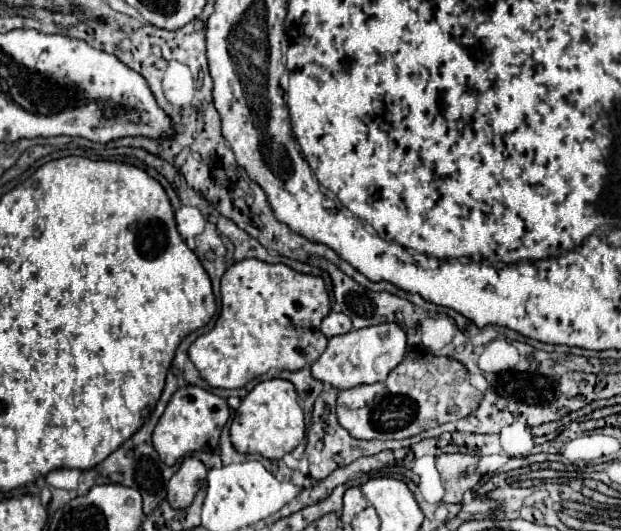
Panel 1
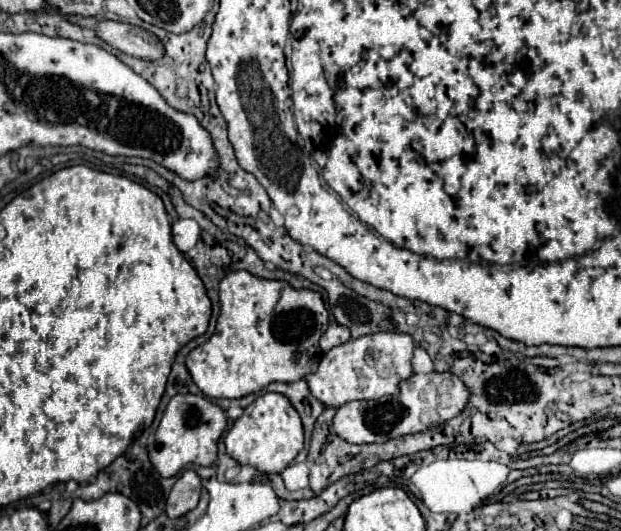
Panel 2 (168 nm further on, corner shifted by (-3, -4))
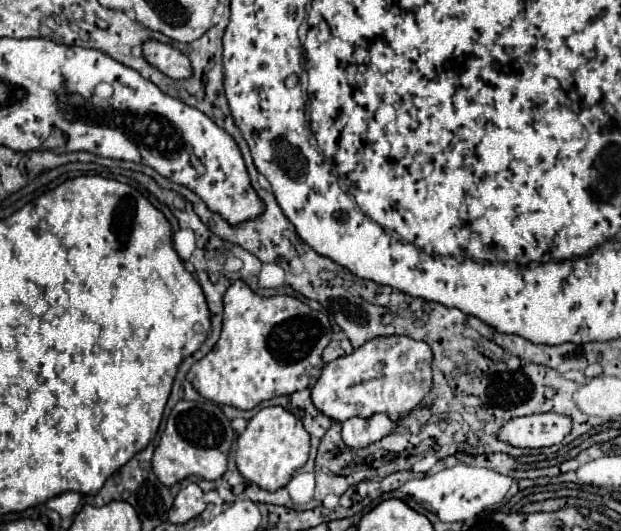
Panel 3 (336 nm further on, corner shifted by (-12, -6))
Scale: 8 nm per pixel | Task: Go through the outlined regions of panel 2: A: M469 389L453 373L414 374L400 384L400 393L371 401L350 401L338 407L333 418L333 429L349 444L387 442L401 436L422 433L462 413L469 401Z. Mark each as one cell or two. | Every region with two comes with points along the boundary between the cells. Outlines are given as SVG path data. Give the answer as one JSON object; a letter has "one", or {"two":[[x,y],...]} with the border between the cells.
{"A":"one"}

